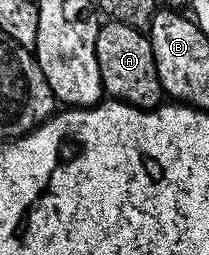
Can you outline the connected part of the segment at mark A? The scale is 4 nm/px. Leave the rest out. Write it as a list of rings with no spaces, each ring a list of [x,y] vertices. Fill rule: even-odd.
[[[105,21],[98,32],[96,59],[100,83],[109,99],[136,106],[139,110],[155,110],[165,101],[166,95],[158,80],[158,68],[154,64],[154,48],[151,37],[130,24]]]

